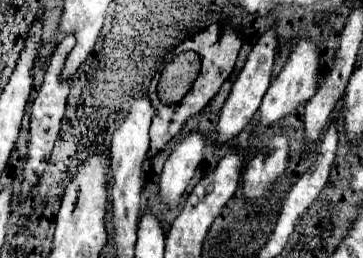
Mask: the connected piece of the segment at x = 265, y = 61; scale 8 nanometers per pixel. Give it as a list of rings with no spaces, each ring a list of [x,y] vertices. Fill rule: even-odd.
[[[269,28],[259,40],[255,40],[249,58],[247,58],[243,70],[239,72],[229,98],[225,100],[225,106],[221,110],[219,124],[217,124],[217,140],[219,142],[227,142],[227,140],[235,138],[247,126],[247,122],[251,120],[251,116],[257,112],[257,108],[261,104],[261,98],[267,92],[269,82],[271,82],[271,70],[273,70],[275,50],[277,50],[277,32],[275,32],[275,28]]]

